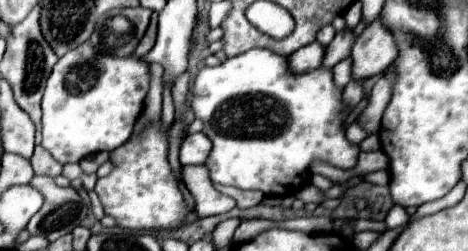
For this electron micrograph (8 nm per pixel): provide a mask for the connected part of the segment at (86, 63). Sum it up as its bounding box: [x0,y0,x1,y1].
[42,42,150,162]

